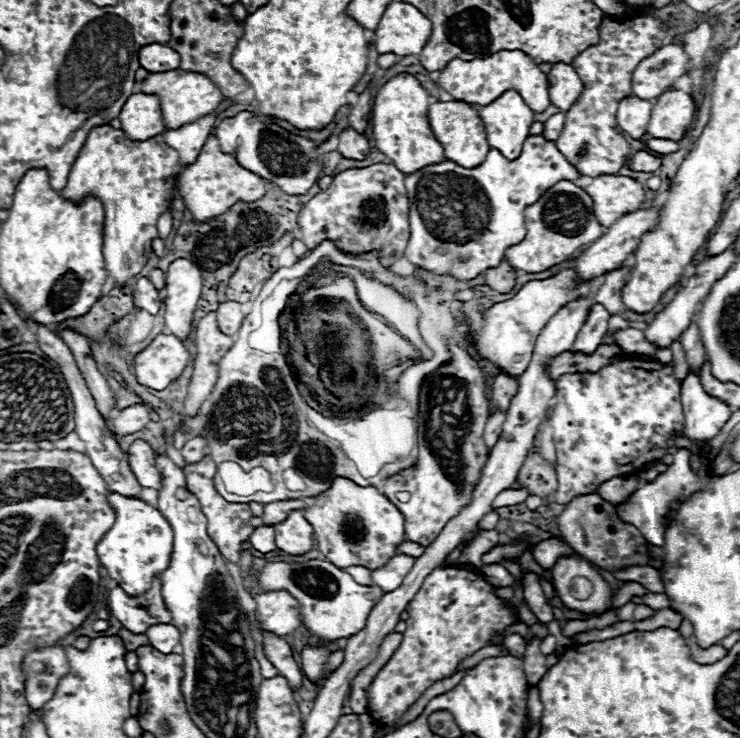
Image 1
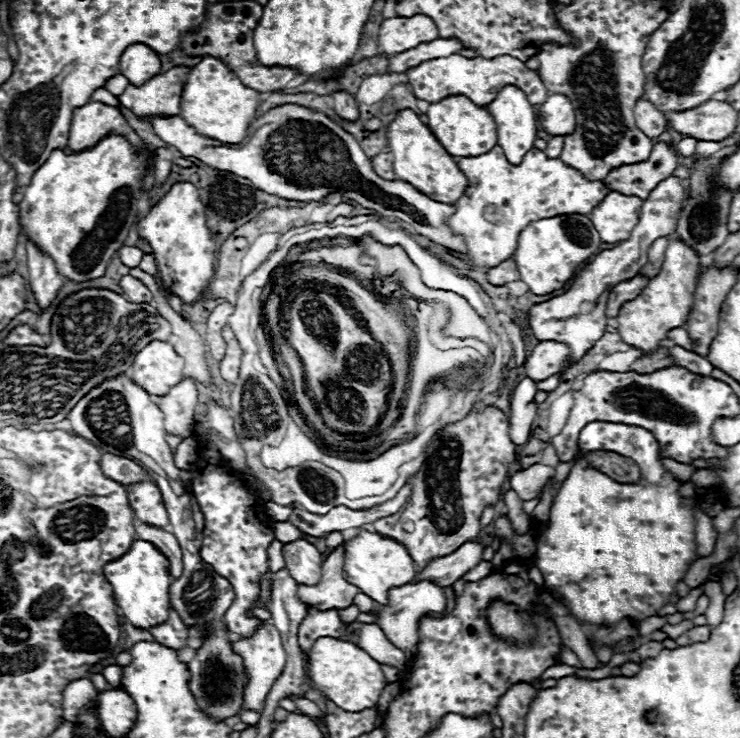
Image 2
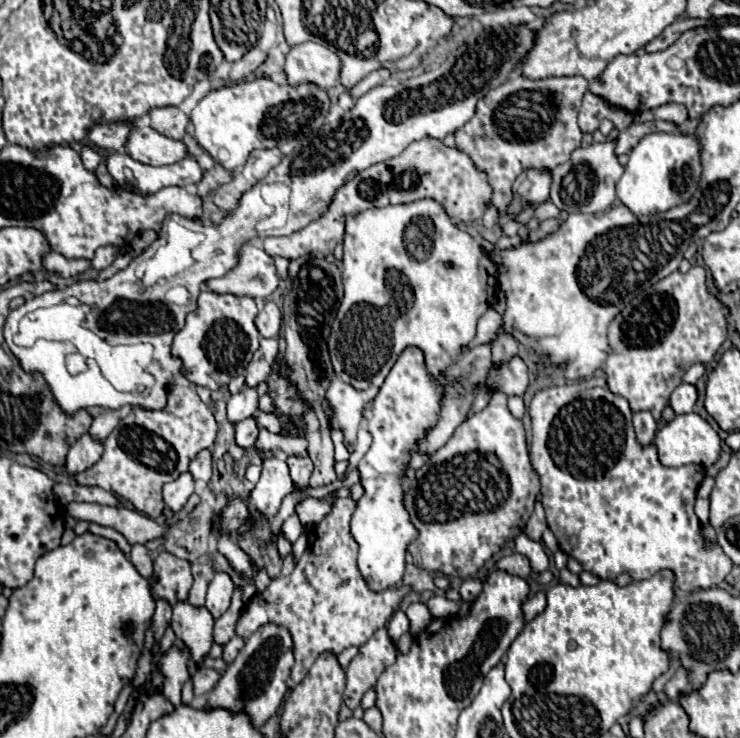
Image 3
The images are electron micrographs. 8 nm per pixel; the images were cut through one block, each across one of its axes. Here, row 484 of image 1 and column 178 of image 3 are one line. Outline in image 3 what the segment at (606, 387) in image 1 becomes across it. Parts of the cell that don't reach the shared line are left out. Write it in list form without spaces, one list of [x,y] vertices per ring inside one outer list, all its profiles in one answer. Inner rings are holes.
[[[160,552],[154,560],[154,576],[158,578],[152,582],[154,598],[164,598],[170,604],[186,600],[188,588],[192,586],[188,560],[180,560],[170,552]]]

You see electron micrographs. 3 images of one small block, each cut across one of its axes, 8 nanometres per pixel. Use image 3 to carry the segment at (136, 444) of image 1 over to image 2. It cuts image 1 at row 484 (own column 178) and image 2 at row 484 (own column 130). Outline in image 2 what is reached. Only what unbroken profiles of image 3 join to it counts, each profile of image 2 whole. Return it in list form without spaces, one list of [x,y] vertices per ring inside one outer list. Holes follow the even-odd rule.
[[[146,480],[140,484],[130,484],[128,488],[128,502],[132,504],[134,514],[152,526],[166,528],[168,526],[168,514],[164,508],[164,500],[160,494],[160,488],[154,480]]]

